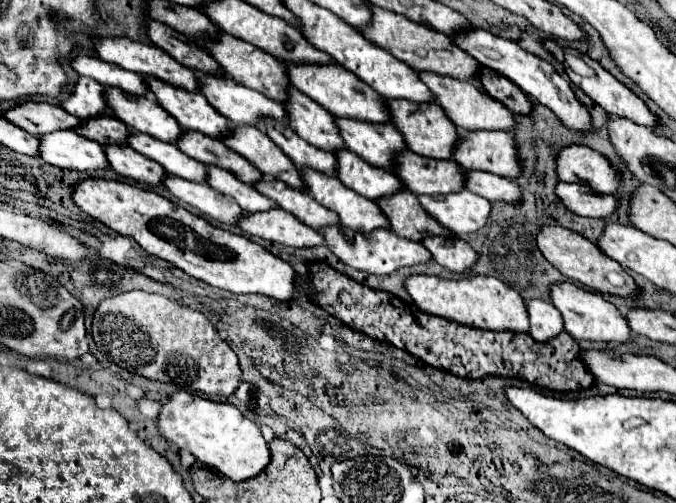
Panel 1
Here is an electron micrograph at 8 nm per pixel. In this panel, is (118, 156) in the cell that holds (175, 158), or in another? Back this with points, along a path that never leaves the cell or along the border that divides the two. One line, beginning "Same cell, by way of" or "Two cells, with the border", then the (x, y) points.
Two cells, with the border (127, 145), (131, 146), (141, 155), (153, 159), (153, 161), (162, 165), (169, 175)

